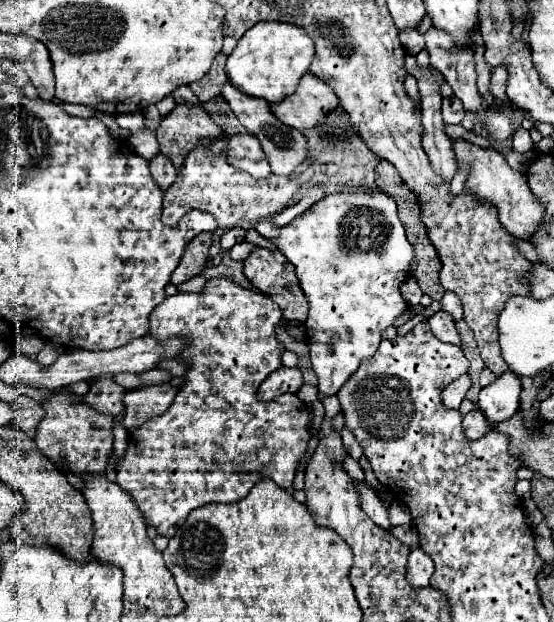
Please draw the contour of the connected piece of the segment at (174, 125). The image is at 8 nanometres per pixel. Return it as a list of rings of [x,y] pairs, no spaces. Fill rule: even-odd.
[[[175,105],[175,109],[161,119],[161,125],[155,131],[159,141],[159,151],[165,151],[165,155],[173,159],[175,167],[183,163],[185,155],[193,147],[197,147],[197,143],[205,143],[209,137],[215,137],[219,133],[221,133],[221,127],[211,119],[211,115],[201,105],[199,105],[199,111],[197,111],[197,105]]]

